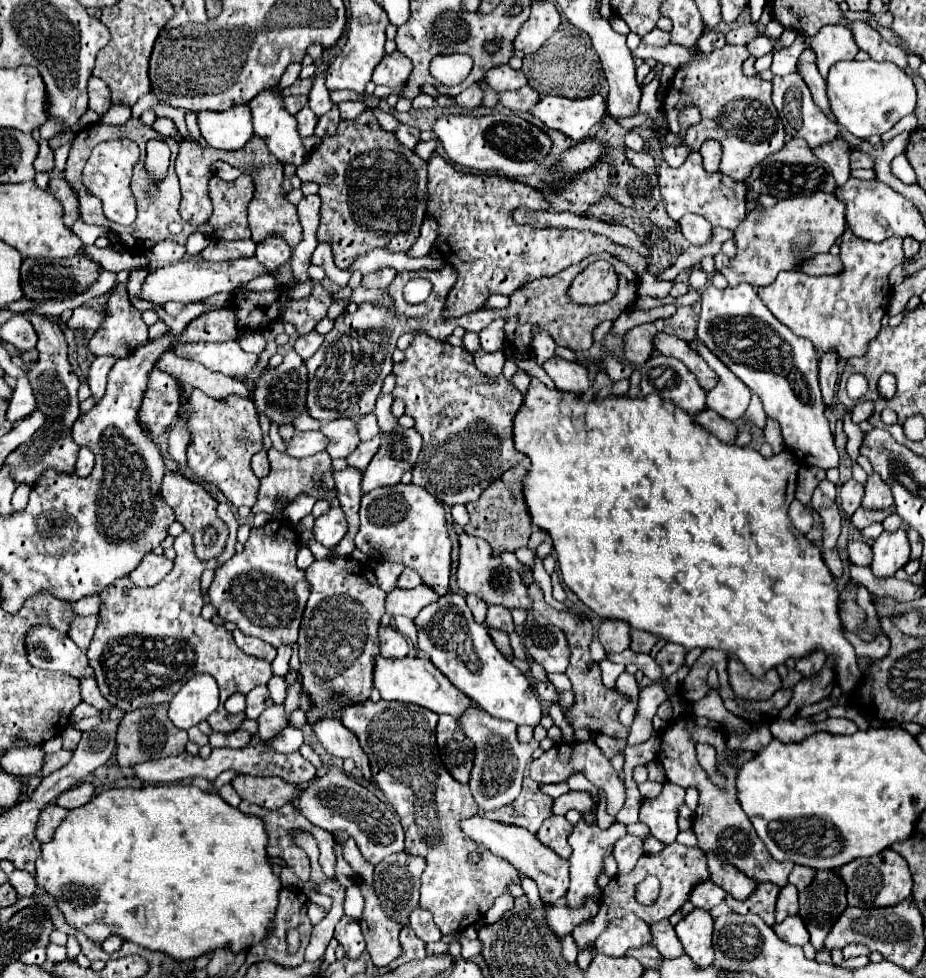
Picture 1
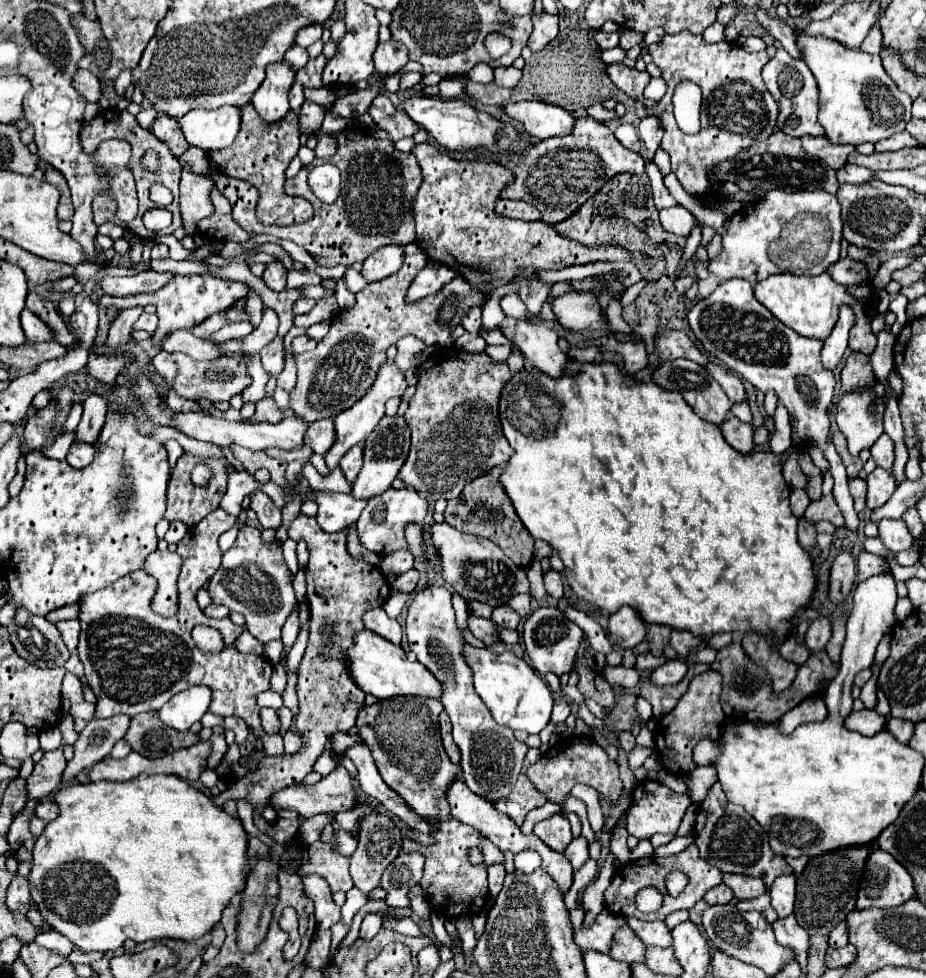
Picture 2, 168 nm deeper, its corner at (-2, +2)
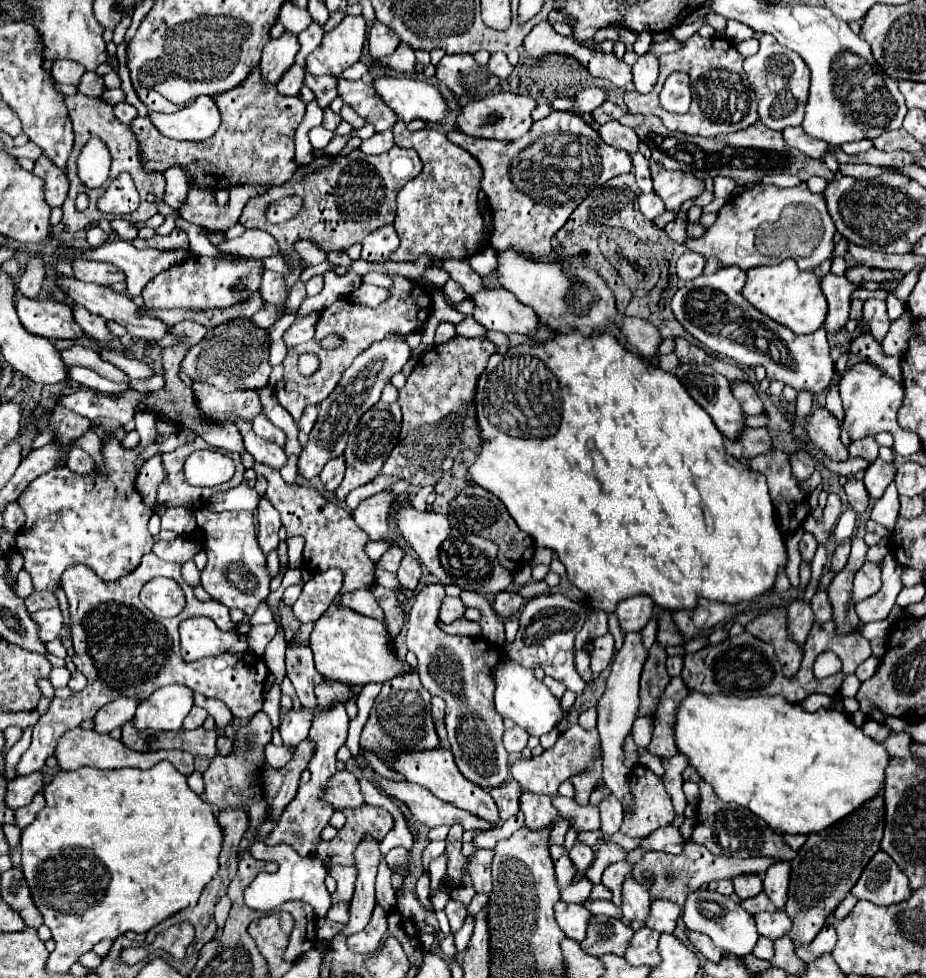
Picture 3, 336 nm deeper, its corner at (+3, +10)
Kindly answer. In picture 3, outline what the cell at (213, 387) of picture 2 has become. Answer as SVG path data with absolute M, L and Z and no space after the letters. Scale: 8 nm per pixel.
M236 318L234 322L226 322L214 330L208 330L208 334L196 344L192 346L182 364L180 364L182 372L194 380L194 382L206 382L210 386L216 386L222 392L234 392L234 390L260 390L268 384L268 376L272 372L270 364L268 364L268 334L262 328L256 328L248 318Z

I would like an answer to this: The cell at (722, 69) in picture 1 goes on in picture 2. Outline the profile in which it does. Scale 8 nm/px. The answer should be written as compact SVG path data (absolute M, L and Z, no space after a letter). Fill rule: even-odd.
M683 30L675 36L663 36L661 44L651 46L649 52L655 66L661 70L661 78L667 82L667 94L651 110L637 100L635 114L639 118L655 116L661 122L661 128L665 130L661 148L671 156L671 172L691 196L704 196L710 192L707 170L713 164L733 158L737 152L749 148L757 138L763 138L761 134L765 130L771 134L771 128L775 126L779 106L761 80L761 68L767 64L769 56L765 50L749 54L725 40L719 44L707 44L701 36L695 36L689 30ZM685 78L695 82L703 92L701 130L693 136L677 128L671 106L673 90Z

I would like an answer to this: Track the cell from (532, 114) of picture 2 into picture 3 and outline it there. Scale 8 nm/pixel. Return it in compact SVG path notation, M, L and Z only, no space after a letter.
M496 92L496 94L488 94L470 102L462 108L462 114L458 116L456 124L462 132L476 136L476 138L496 138L496 140L516 140L522 138L522 134L526 134L530 130L530 126L534 124L532 120L532 110L538 106L538 102L530 96L516 96L512 92Z

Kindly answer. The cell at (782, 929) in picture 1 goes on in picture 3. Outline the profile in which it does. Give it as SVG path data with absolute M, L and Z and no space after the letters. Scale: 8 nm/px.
M784 910L754 914L754 920L756 920L760 936L766 936L770 940L778 940L782 936L788 936L792 930L792 920L788 918L788 914L784 914Z

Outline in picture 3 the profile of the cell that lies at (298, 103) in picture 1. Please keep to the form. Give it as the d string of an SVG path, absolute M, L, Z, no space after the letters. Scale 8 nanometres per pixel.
M294 64L284 76L282 76L282 82L278 82L276 90L284 96L298 96L300 88L302 88L302 82L304 82L304 68Z

